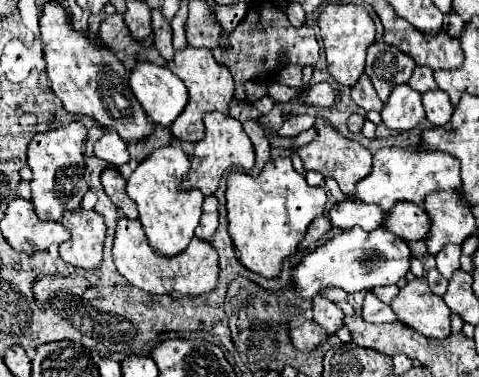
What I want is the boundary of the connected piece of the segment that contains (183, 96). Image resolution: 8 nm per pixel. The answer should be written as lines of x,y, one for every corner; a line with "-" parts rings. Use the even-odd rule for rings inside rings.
136,63
130,73
130,87
146,115
164,127
170,127
188,103
186,85
168,67

